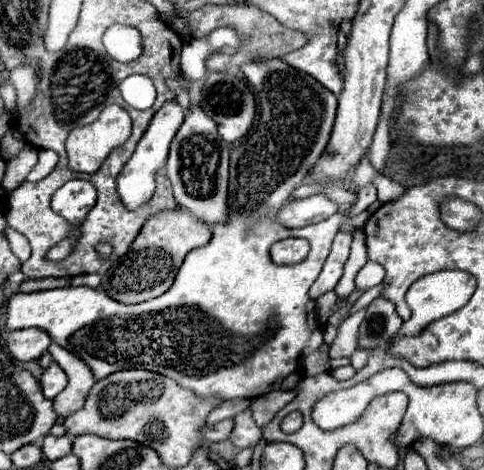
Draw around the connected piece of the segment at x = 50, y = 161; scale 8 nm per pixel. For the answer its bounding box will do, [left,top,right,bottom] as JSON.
[28,149,58,181]

